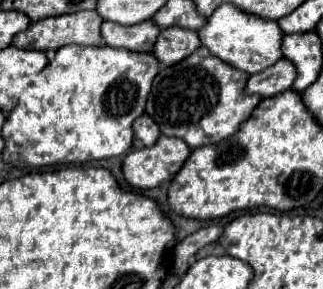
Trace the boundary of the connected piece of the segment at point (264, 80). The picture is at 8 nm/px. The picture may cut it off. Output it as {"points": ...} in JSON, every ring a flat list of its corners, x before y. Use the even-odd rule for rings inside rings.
{"points":[[284,59,276,61,272,67,264,69,262,73,256,73,248,79,244,93,246,95,258,95,258,97,274,97,278,93,284,93,292,87,292,79,296,77,296,71,292,71,292,63,284,63]]}

